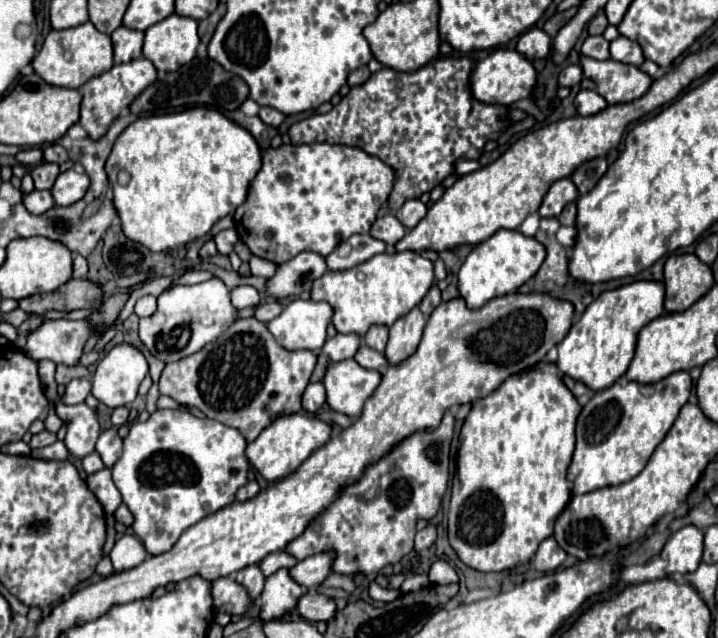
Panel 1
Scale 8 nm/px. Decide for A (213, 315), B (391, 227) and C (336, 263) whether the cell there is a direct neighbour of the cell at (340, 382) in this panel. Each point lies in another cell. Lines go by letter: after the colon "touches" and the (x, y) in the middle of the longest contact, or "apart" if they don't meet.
A: apart
B: apart
C: apart

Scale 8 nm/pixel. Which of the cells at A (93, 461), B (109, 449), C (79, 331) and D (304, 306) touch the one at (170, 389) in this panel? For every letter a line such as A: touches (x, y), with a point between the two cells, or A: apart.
A: apart
B: apart
C: apart
D: touches (285, 347)

